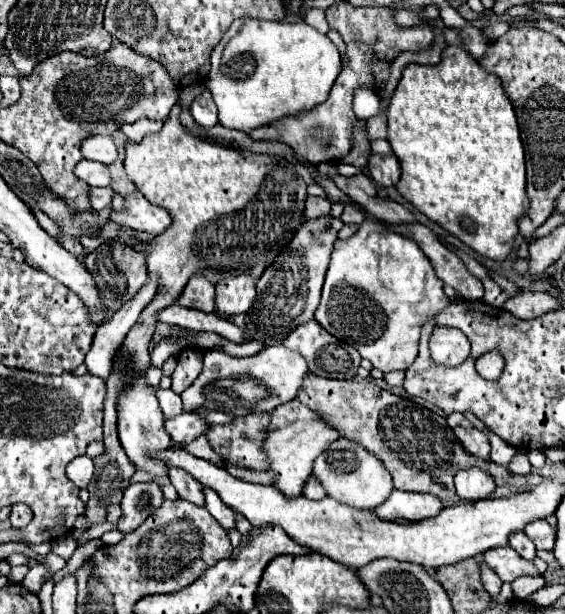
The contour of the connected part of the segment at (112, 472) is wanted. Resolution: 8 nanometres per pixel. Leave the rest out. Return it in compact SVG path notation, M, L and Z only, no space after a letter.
M190 84L180 90L180 102L172 108L170 118L162 130L148 134L142 142L126 142L124 168L128 178L156 206L172 214L172 226L154 242L146 244L120 234L128 246L148 254L148 272L158 274L162 282L160 294L142 310L138 322L128 332L122 344L122 360L114 366L106 382L104 398L104 446L106 452L94 458L94 478L88 484L88 526L100 524L106 518L106 506L120 502L128 488L130 476L136 472L116 434L116 404L120 392L126 388L130 376L146 374L150 368L148 344L156 326L156 312L174 304L182 294L188 278L196 272L208 270L210 282L218 282L228 274L254 268L258 278L266 266L276 258L280 248L294 236L296 226L302 224L304 210L304 182L286 158L272 158L270 154L244 154L242 150L218 144L208 138L192 136L180 122L180 112L190 108L196 94L206 89L204 84Z

